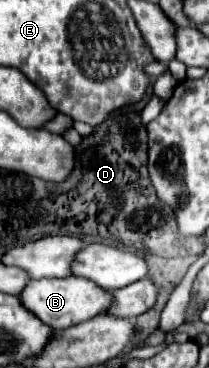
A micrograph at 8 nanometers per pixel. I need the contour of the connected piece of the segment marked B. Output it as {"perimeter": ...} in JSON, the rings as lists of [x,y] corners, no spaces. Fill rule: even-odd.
{"perimeter":[[[68,276],[68,278],[52,278],[52,280],[30,280],[26,288],[18,294],[18,300],[26,310],[38,316],[46,326],[54,330],[64,330],[68,326],[76,326],[76,322],[86,322],[88,318],[98,316],[110,306],[110,290],[100,290],[92,280]]]}

